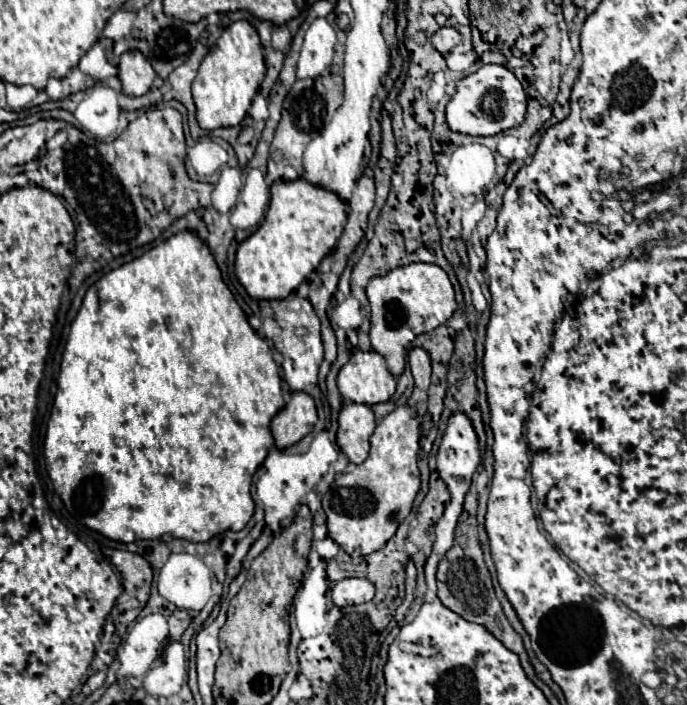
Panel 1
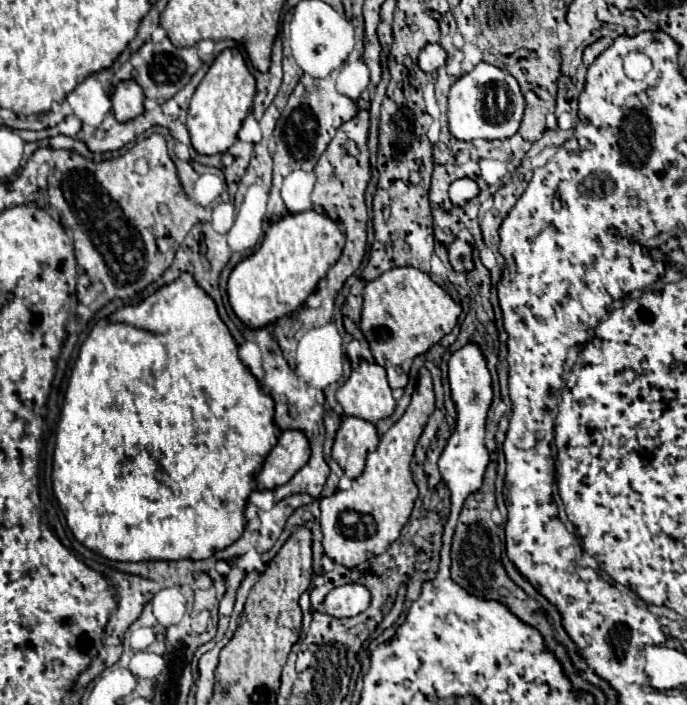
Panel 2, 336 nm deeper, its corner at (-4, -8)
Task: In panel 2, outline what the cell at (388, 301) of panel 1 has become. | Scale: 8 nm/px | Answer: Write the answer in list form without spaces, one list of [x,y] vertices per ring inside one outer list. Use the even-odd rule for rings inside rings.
[[[394,267],[364,287],[360,329],[370,345],[374,361],[388,371],[392,391],[404,389],[414,357],[426,353],[450,333],[460,313],[462,307],[424,271],[414,267]]]

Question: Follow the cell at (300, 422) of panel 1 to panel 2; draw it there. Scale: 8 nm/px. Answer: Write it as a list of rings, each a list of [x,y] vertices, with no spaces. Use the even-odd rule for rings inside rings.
[[[284,431],[256,479],[256,489],[272,491],[288,483],[310,459],[310,445],[302,431]]]

